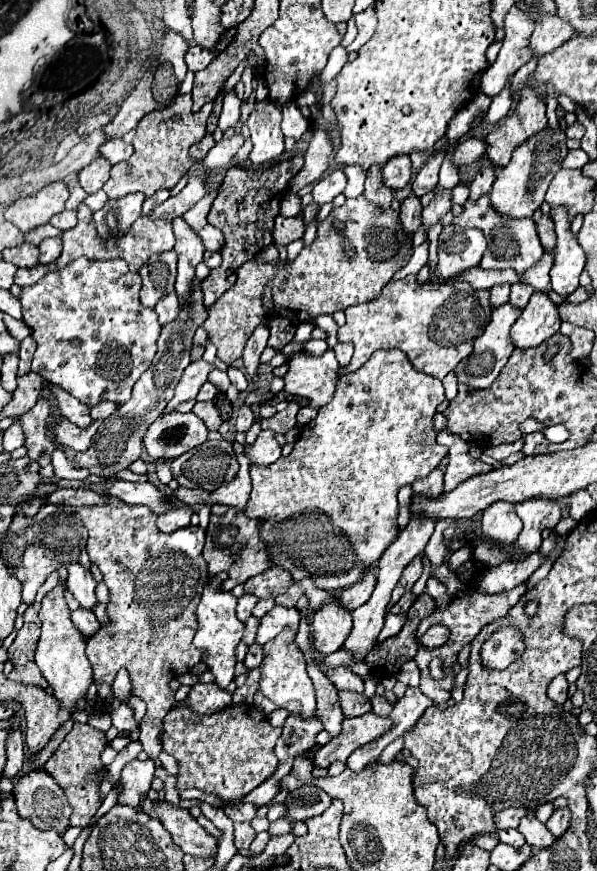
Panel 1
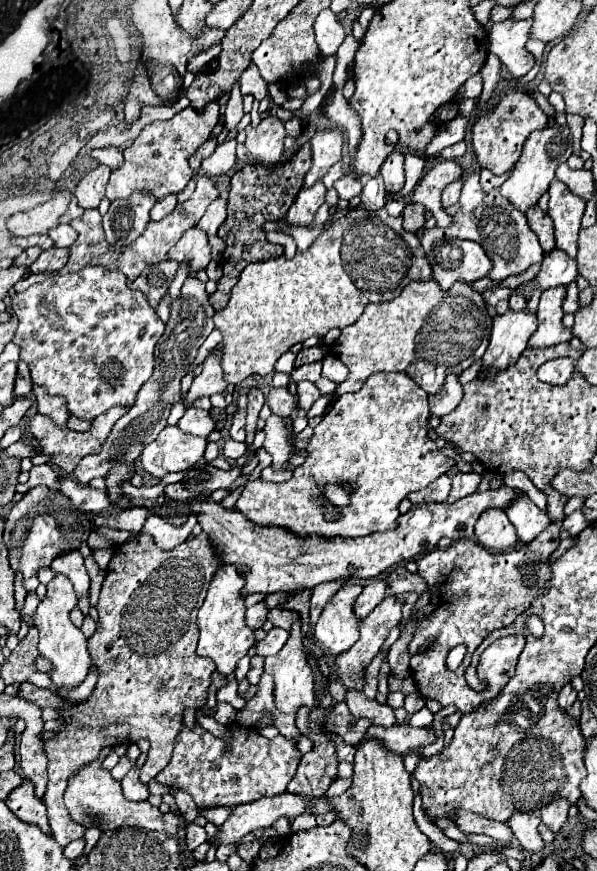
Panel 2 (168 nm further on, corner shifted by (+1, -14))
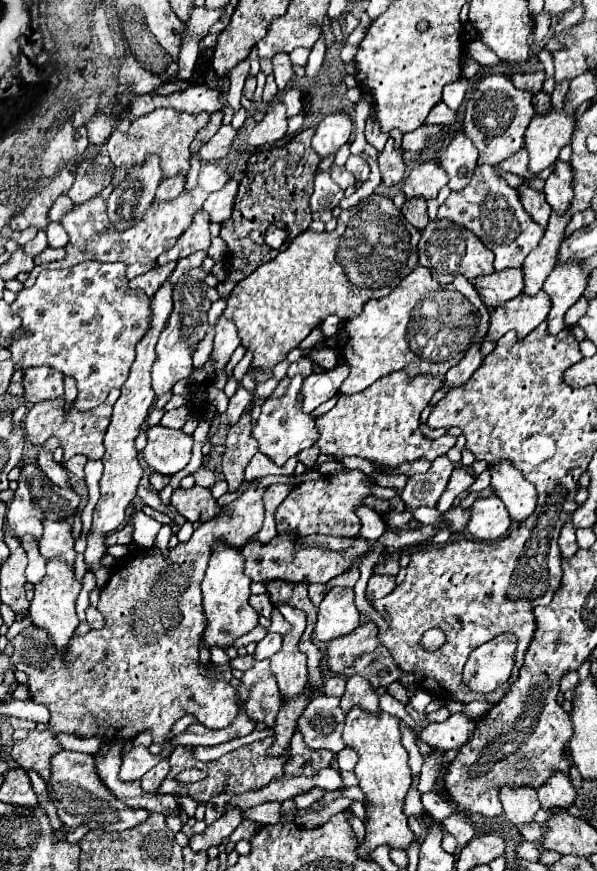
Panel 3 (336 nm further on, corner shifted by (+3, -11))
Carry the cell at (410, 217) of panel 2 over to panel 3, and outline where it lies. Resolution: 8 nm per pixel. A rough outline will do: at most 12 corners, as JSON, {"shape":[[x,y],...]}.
{"shape":[[423,197],[407,199],[403,217],[419,231],[429,223]]}

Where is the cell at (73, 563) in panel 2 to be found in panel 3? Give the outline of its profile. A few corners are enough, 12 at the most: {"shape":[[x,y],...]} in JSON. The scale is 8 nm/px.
{"shape":[[43,521],[39,553],[45,559],[75,561],[67,521]]}

